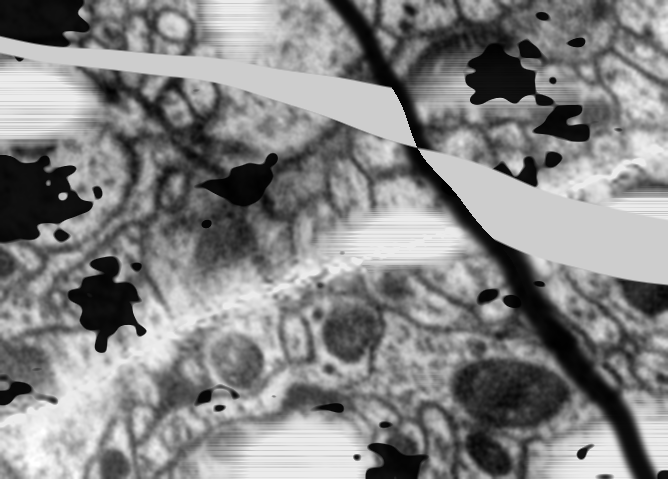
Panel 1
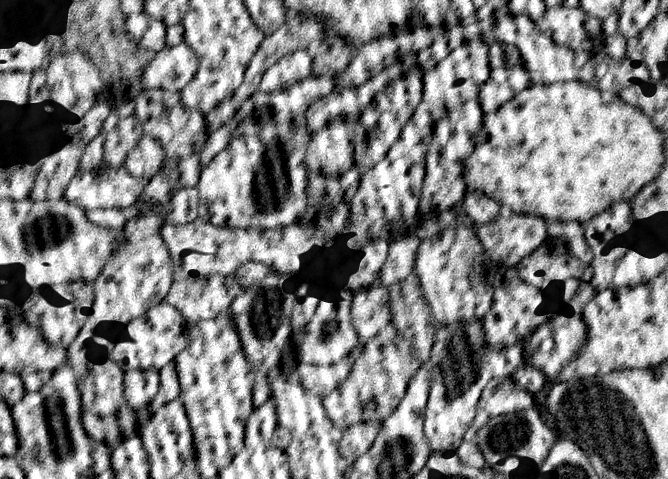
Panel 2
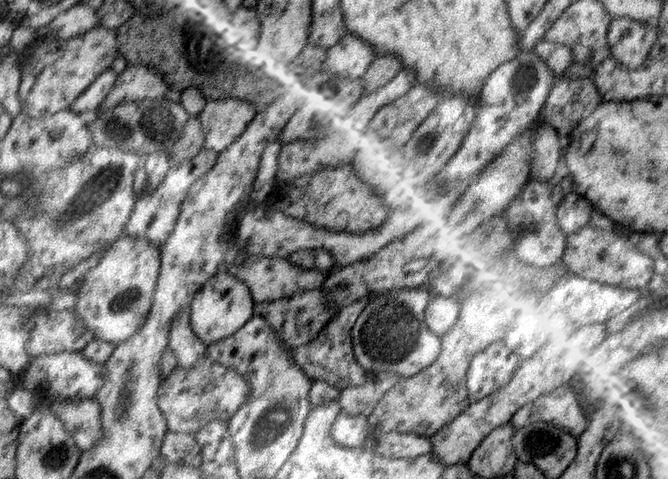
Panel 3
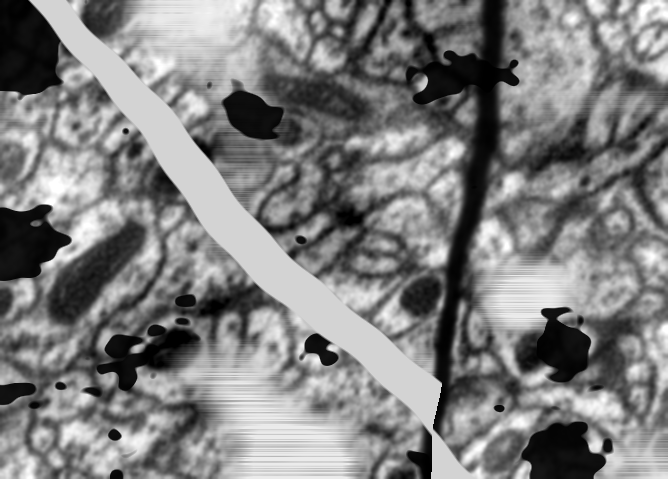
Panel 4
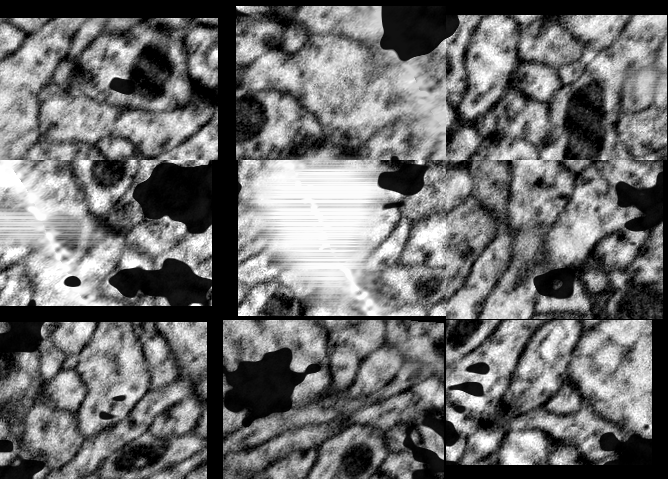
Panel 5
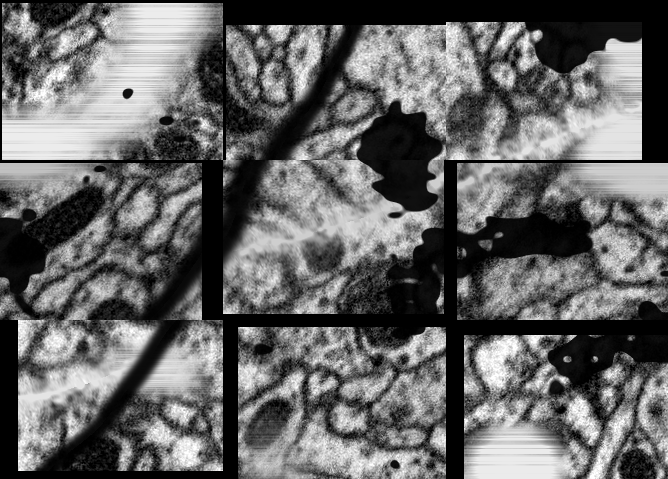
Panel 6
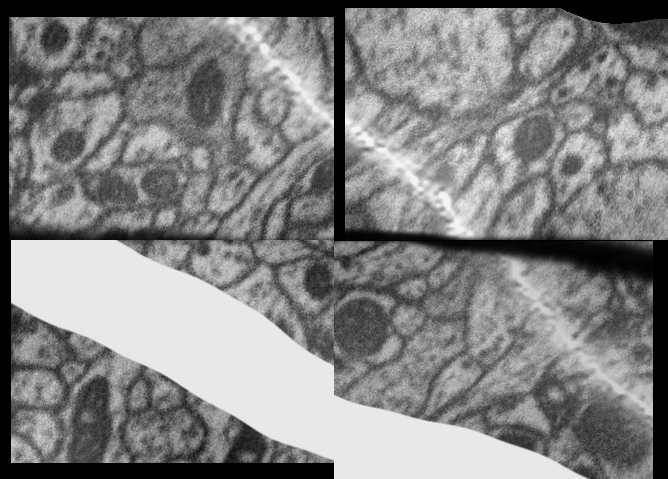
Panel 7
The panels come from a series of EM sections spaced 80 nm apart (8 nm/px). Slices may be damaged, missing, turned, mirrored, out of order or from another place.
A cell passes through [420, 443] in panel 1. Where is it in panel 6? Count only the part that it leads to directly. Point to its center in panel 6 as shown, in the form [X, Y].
[347, 419]

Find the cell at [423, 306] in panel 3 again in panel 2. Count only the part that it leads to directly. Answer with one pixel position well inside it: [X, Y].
[330, 337]

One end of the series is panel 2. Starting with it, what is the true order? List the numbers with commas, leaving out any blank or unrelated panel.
2, 5, 7, 3, 6, 4, 1

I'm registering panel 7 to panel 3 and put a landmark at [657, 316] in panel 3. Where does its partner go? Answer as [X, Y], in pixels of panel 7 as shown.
[620, 337]

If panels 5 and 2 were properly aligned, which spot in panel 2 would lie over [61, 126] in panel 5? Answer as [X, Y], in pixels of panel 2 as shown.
[193, 260]

